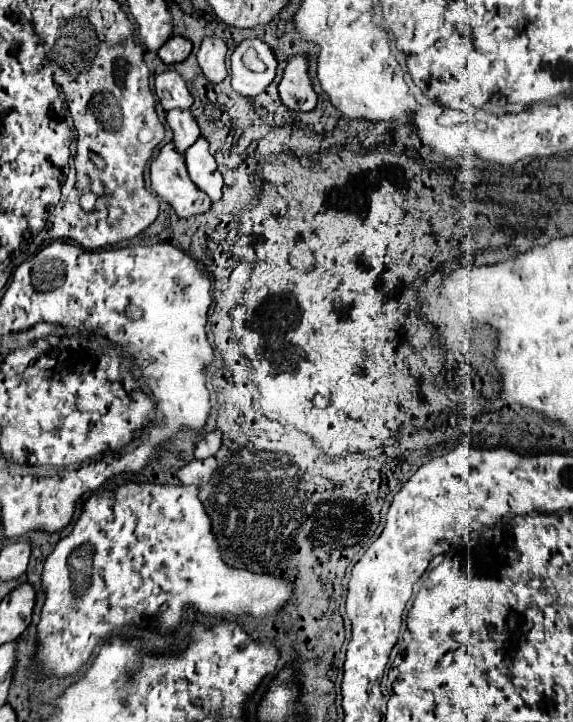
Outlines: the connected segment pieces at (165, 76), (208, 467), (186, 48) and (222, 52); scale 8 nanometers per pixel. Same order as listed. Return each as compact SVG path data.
M168 70L168 72L162 72L160 76L156 76L154 92L156 92L160 104L164 106L164 110L192 106L192 94L186 88L182 76L174 70Z
M206 458L206 460L190 460L186 466L176 470L176 476L180 478L182 484L194 484L194 486L202 486L206 484L212 474L216 472L216 460L214 458Z
M172 36L160 50L158 56L164 64L178 64L182 60L186 60L186 56L192 50L192 42L184 36Z
M204 38L198 50L198 64L210 82L222 82L226 78L226 44L220 38Z

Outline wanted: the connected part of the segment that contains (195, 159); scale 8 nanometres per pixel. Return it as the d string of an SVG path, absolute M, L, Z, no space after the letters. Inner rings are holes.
M200 136L186 152L186 164L188 164L188 174L192 182L204 190L212 202L220 200L222 196L222 174L216 170L216 160L208 152L208 142Z

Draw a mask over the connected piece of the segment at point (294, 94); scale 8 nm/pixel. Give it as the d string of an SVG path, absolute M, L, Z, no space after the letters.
M296 54L288 62L278 90L280 90L282 104L288 110L308 112L316 106L318 94L314 92L312 80L308 76L308 56L306 54Z

